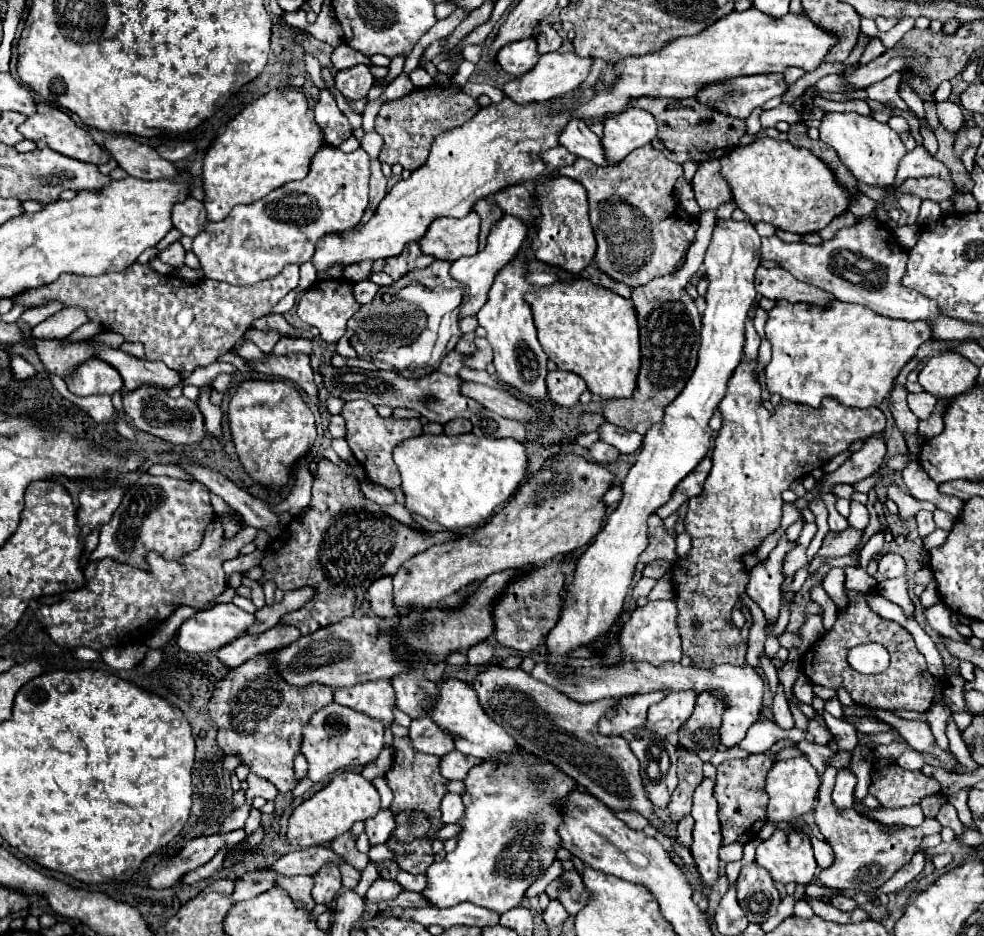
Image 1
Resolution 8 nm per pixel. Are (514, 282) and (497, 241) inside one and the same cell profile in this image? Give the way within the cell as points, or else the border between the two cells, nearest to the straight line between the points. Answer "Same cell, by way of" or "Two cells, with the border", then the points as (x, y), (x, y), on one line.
Two cells, with the border (475, 315), (486, 304), (488, 293), (498, 273), (519, 255), (525, 242), (529, 241)

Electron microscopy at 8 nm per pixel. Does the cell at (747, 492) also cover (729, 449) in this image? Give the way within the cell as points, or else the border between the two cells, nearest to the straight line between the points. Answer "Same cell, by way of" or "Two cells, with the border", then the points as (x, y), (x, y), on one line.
Same cell, by way of (735, 473)

